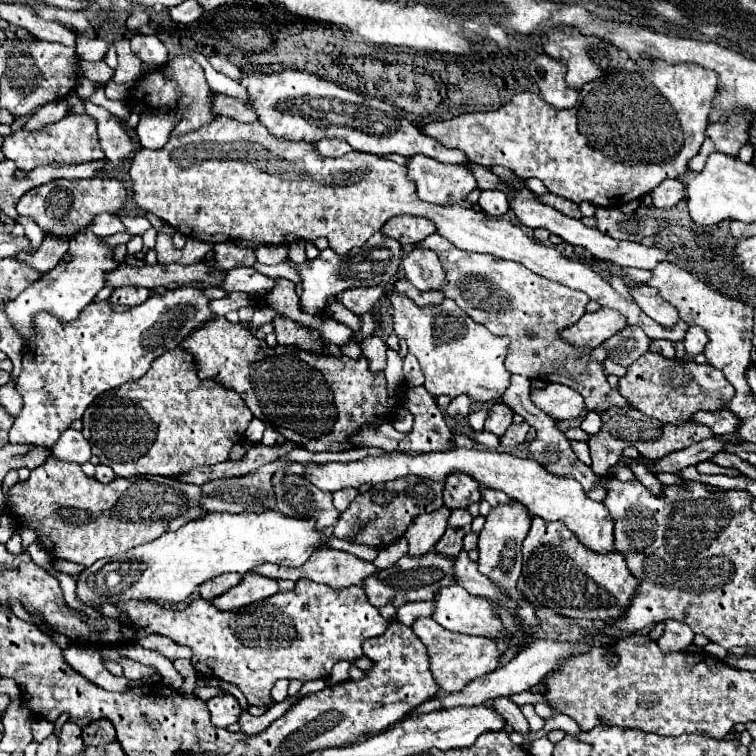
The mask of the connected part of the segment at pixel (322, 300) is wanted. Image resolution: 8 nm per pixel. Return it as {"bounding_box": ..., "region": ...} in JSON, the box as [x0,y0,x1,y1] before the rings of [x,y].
{"bounding_box":[285,232,401,314],"region":[[[377,232],[367,244],[357,248],[357,254],[339,256],[331,248],[325,248],[309,264],[299,266],[299,264],[293,264],[289,258],[285,258],[285,262],[301,278],[301,286],[303,286],[303,294],[299,298],[301,310],[307,310],[309,314],[321,314],[325,304],[327,304],[327,298],[339,296],[347,288],[377,286],[377,284],[383,286],[383,284],[387,284],[397,274],[397,268],[401,264],[401,242],[385,236],[383,232]]]}

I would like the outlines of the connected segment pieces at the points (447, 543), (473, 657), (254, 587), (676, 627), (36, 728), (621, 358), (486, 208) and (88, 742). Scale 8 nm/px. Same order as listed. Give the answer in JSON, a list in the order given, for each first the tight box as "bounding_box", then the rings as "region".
[{"bounding_box":[435,528,463,558],"region":[[[447,528],[445,534],[441,536],[441,540],[435,544],[435,552],[455,558],[461,552],[461,546],[463,546],[463,530]]]},{"bounding_box":[411,618,503,692],"region":[[[417,618],[411,628],[413,628],[415,636],[425,644],[429,662],[431,662],[431,674],[433,674],[435,682],[441,686],[441,690],[445,690],[445,692],[459,692],[471,680],[499,668],[499,658],[503,656],[503,650],[491,638],[447,632],[433,618]]]},{"bounding_box":[213,574,279,610],"region":[[[245,574],[239,586],[233,586],[231,590],[227,590],[227,594],[221,594],[219,598],[215,598],[213,604],[219,610],[239,610],[241,606],[269,598],[277,592],[279,592],[277,580],[265,578],[259,574]]]},{"bounding_box":[657,620,695,650],"region":[[[667,620],[663,636],[657,638],[657,646],[661,650],[685,650],[693,643],[693,636],[695,634],[693,634],[693,630],[687,624],[675,622],[675,620]]]},{"bounding_box":[31,719,54,744],"region":[[[36,719],[32,722],[31,729],[33,741],[39,744],[53,733],[54,723],[43,719]]]},{"bounding_box":[607,326,651,368],"region":[[[627,326],[627,330],[607,340],[607,352],[615,364],[627,368],[649,350],[649,344],[651,338],[647,338],[647,334],[639,330],[639,326]]]},{"bounding_box":[477,190,509,216],"region":[[[485,190],[477,202],[487,216],[503,216],[509,210],[507,196],[501,190]]]},{"bounding_box":[83,720,115,746],"region":[[[95,720],[87,728],[83,728],[83,742],[85,746],[99,746],[109,744],[115,740],[115,728],[109,720]]]}]

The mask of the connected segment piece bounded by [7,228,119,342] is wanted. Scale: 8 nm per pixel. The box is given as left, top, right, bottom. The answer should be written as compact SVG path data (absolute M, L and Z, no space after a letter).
M89 228L81 230L69 241L69 260L61 262L51 272L43 274L41 280L31 284L27 290L23 290L13 302L7 304L7 314L11 322L15 324L17 332L23 336L23 340L31 340L33 336L33 316L37 312L49 312L63 322L71 322L79 316L79 312L97 296L97 292L105 286L105 274L119 268L119 262L113 256L113 248L101 242L97 234L93 234Z

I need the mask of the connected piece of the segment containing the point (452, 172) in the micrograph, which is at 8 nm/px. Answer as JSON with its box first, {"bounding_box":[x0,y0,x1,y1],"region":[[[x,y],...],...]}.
{"bounding_box":[409,156,477,204],"region":[[[427,156],[409,158],[409,178],[417,184],[421,200],[431,204],[455,204],[477,188],[475,176],[465,166],[441,164]]]}

